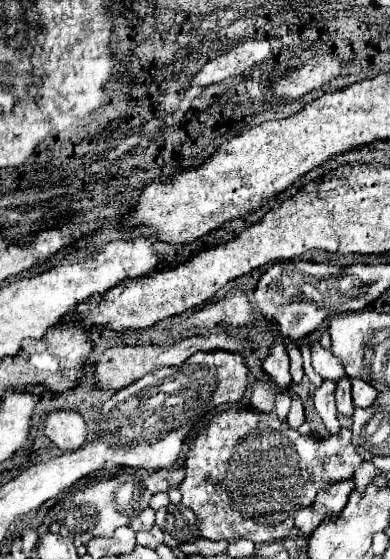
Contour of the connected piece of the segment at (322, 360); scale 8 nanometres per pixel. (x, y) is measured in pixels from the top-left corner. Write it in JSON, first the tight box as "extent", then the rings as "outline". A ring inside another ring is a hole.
{"extent":[311,342,345,382],"outline":[[[313,342],[313,346],[311,346],[311,358],[313,358],[315,372],[321,378],[329,378],[329,380],[335,380],[337,382],[339,378],[345,376],[343,366],[339,364],[339,358],[333,352],[325,350],[319,342]]]}

